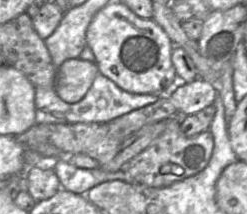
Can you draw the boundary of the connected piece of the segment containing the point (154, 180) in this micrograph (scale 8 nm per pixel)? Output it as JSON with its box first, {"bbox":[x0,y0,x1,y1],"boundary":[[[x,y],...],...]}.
{"bbox":[124,118,214,188],"boundary":[[[167,118],[167,128],[145,150],[124,166],[131,182],[146,187],[161,188],[201,172],[209,163],[214,147],[212,133],[207,130],[193,137],[186,137],[180,129],[181,118]]]}

